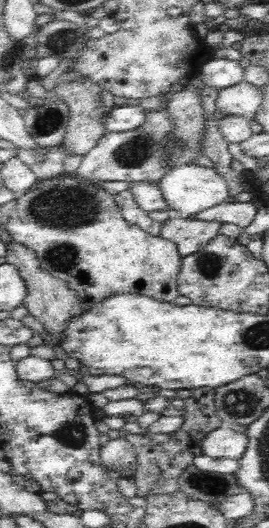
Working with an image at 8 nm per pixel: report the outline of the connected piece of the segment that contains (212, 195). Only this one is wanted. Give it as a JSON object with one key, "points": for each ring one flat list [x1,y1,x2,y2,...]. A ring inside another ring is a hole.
{"points":[[190,163,169,170,158,183,158,188,165,200,165,209,172,216,183,219,197,219,205,210,211,209,227,199,227,182,215,168,208,168]]}

